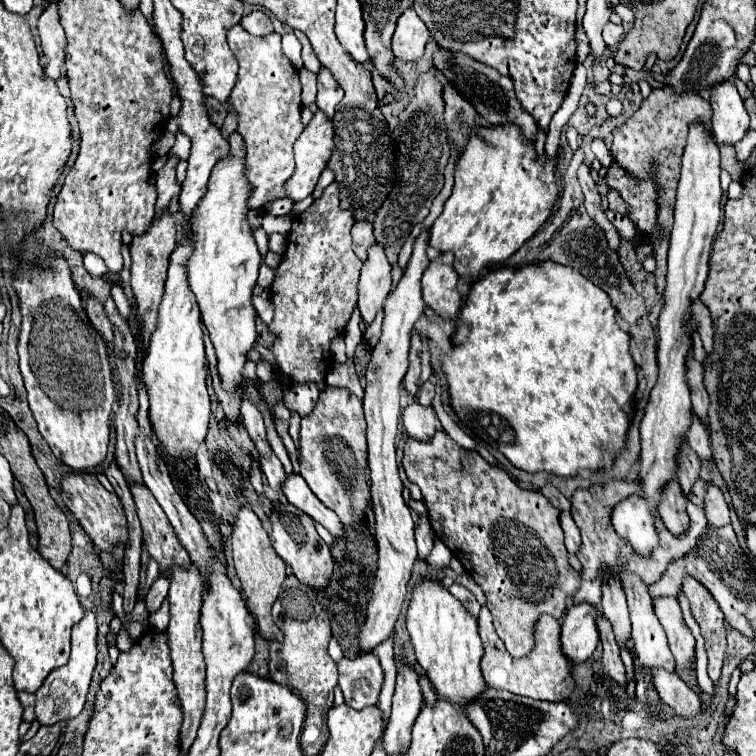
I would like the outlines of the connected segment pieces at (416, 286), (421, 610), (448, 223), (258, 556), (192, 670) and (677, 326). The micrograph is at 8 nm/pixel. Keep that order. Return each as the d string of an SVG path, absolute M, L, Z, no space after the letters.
M422 232L414 242L414 252L400 284L384 302L386 316L382 324L382 336L374 346L366 368L364 414L368 422L368 464L370 464L370 476L372 476L372 506L376 514L378 570L374 578L372 598L366 606L366 618L364 618L364 624L360 626L360 652L364 654L372 652L378 644L382 644L388 636L392 636L394 624L404 604L408 580L412 576L412 568L418 558L412 514L402 498L402 480L400 480L398 462L396 462L396 434L398 434L398 418L400 418L400 384L408 370L410 332L414 324L420 320L420 316L424 314L420 278L430 264L426 256L426 244L428 244L428 232Z
M420 576L416 580L406 612L406 628L416 652L416 662L440 696L464 708L466 702L476 700L484 692L486 682L482 680L480 672L484 650L478 636L478 622L472 618L472 614L468 614L468 610L464 610L458 598L448 594L448 588L444 588L442 582L428 576Z
M480 124L480 130L482 134L472 134L456 162L452 196L430 230L430 246L452 252L460 276L478 276L482 266L508 260L544 226L560 196L556 158L538 156L534 144L524 140L516 126Z
M240 508L236 522L234 522L234 530L232 530L232 556L234 556L234 566L236 566L236 574L240 578L242 584L242 594L246 598L246 606L250 610L250 614L256 618L256 628L258 634L266 640L276 640L276 638L284 638L284 634L280 634L280 630L274 626L272 616L270 616L270 608L274 604L274 600L278 598L280 586L286 578L286 564L284 560L274 552L268 532L262 528L258 516L248 508Z
M190 566L190 570L174 568L172 570L172 580L170 580L170 622L166 628L168 636L168 648L170 648L170 658L172 658L172 668L174 668L174 686L180 698L182 706L182 726L180 726L180 752L186 754L188 748L192 746L200 718L204 712L204 654L202 654L202 634L200 634L200 608L202 608L202 592L204 592L206 580L204 576L196 570L196 566Z
M690 122L686 148L682 154L682 176L676 190L674 204L674 226L670 236L668 250L668 286L664 292L664 310L660 314L658 330L658 382L650 392L650 402L646 406L646 414L640 422L642 436L642 452L640 452L640 484L644 490L644 498L630 496L614 508L612 526L616 532L628 540L634 550L642 556L648 556L656 546L656 530L652 520L652 510L658 508L658 500L662 496L664 484L676 476L676 456L682 438L686 436L692 404L690 404L690 388L686 384L686 354L688 354L688 336L686 322L690 322L690 304L692 298L698 298L704 290L704 282L708 278L708 262L712 252L712 242L718 232L720 216L722 216L722 188L720 188L720 152L718 144L712 138L710 130L704 122Z

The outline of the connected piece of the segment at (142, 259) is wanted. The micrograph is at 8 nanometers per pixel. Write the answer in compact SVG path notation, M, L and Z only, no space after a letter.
M170 212L160 214L160 218L154 218L146 230L146 234L132 236L130 244L130 256L132 256L132 266L130 266L130 284L136 296L138 312L142 318L142 342L144 346L148 344L148 336L152 334L156 326L156 316L158 316L158 306L164 296L164 282L166 282L166 270L168 270L168 258L172 250L176 248L176 224Z

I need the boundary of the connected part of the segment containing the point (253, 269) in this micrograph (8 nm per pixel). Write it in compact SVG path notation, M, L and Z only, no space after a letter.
M234 132L230 136L228 158L220 160L212 168L208 190L196 204L196 212L192 212L190 230L194 252L186 262L188 286L196 296L204 324L216 348L218 372L226 390L240 388L246 352L256 340L256 310L252 306L252 288L256 286L258 266L262 264L262 256L246 218L250 210L248 198L252 190L248 178L244 178L244 156L244 142Z

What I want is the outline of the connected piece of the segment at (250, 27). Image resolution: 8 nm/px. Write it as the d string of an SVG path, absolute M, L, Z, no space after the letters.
M262 10L250 12L248 16L242 18L240 24L242 24L242 28L244 28L246 32L250 32L250 34L254 34L254 36L268 36L268 34L274 32L274 26L272 26L268 14L262 12Z

